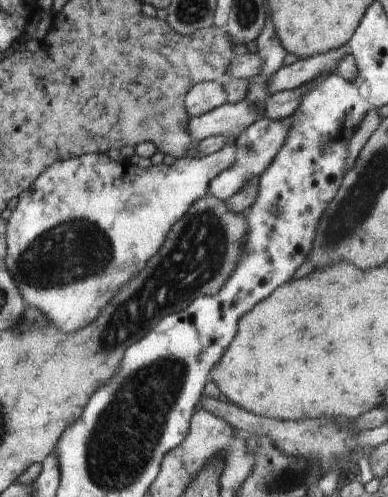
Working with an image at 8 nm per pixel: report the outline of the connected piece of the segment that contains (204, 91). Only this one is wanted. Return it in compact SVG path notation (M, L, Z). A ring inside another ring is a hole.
M207 81L192 86L187 94L185 108L193 117L200 117L228 102L227 92L218 81Z

